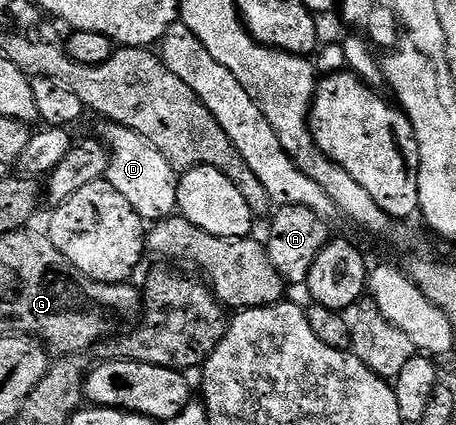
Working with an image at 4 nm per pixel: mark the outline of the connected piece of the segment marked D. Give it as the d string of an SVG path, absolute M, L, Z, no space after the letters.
M112 123L102 124L100 140L109 148L109 171L107 179L127 203L140 215L146 223L164 221L178 212L177 183L179 174L177 170L163 159L163 155L143 135L131 131L122 125Z

